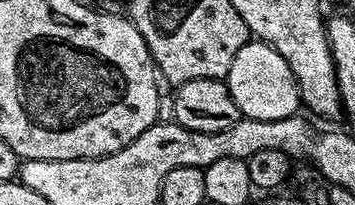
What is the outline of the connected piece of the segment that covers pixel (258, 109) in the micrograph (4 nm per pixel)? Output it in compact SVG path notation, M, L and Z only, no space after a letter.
M251 40L239 48L235 60L231 60L227 81L239 112L246 118L283 120L297 114L301 106L301 94L291 68L287 68L287 60L283 60L283 56L279 56L279 52L265 42Z

